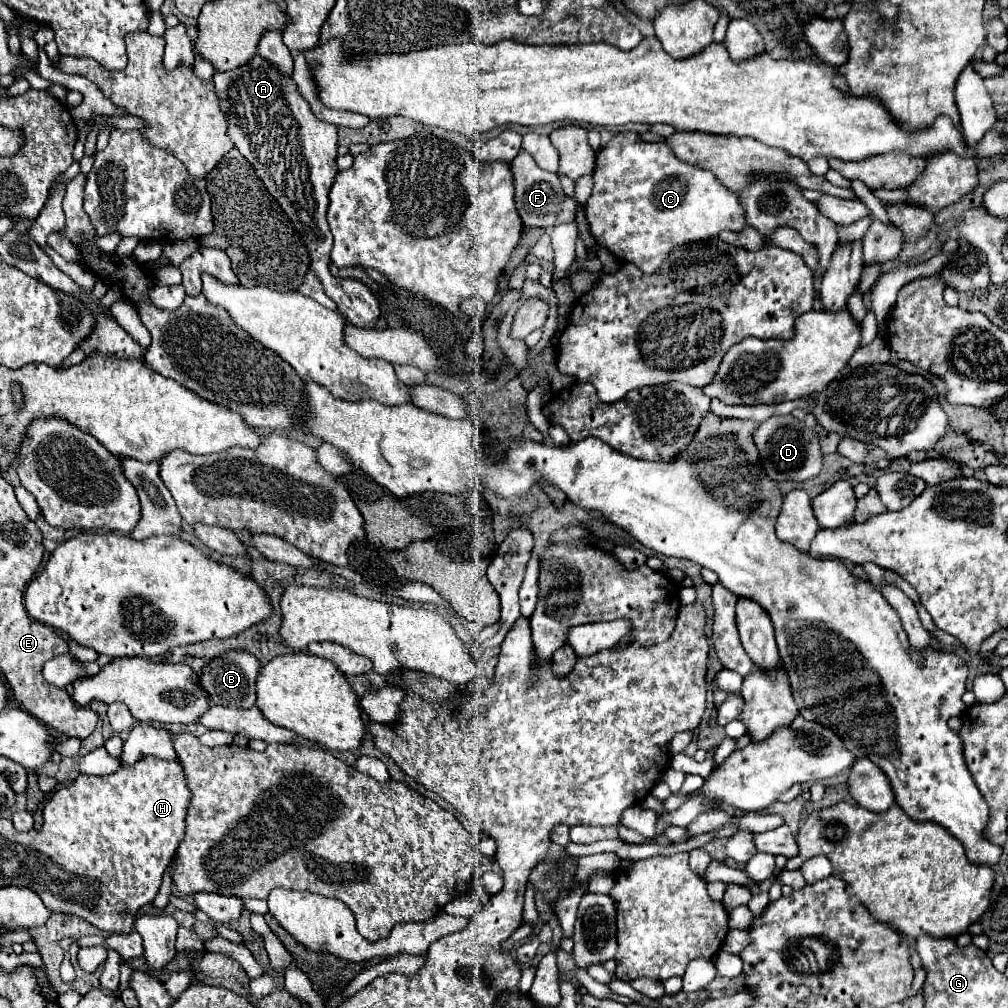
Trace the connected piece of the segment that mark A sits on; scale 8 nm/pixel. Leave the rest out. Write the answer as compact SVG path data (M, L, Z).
M255 55L249 63L213 75L221 107L229 113L229 137L241 155L255 167L267 191L277 199L309 253L309 269L319 277L323 291L339 305L341 315L353 325L375 327L381 315L377 299L355 279L339 279L329 271L333 235L325 219L327 193L337 175L337 127L317 121L291 79L285 79L269 61Z

